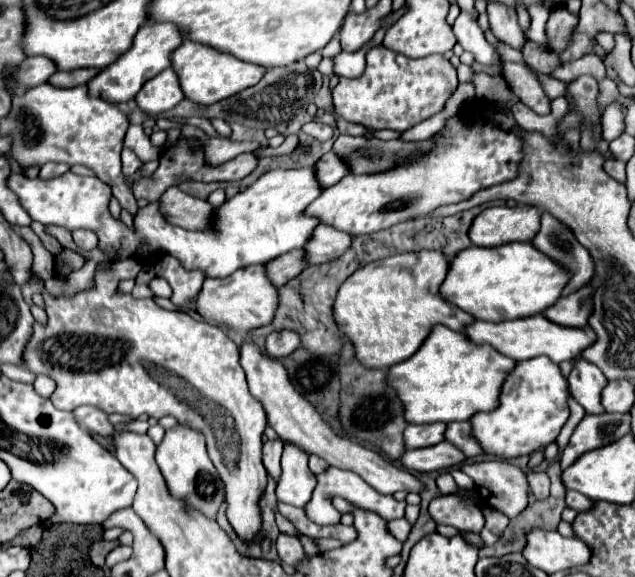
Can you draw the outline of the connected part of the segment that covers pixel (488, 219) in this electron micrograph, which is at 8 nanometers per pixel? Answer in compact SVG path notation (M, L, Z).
M488 207L470 225L468 237L480 247L498 247L504 243L526 243L536 235L540 225L540 209L520 207Z

